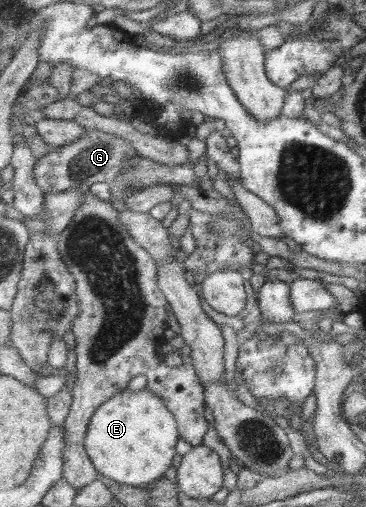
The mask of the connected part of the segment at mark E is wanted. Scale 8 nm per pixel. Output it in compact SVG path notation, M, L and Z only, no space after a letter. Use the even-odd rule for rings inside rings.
M147 386L141 391L127 389L109 399L91 422L90 434L87 436L87 451L94 461L99 473L117 480L121 484L130 486L146 487L149 484L165 478L167 470L173 465L178 465L179 454L177 453L177 442L182 438L178 428L175 413L167 407L163 397L155 394Z

